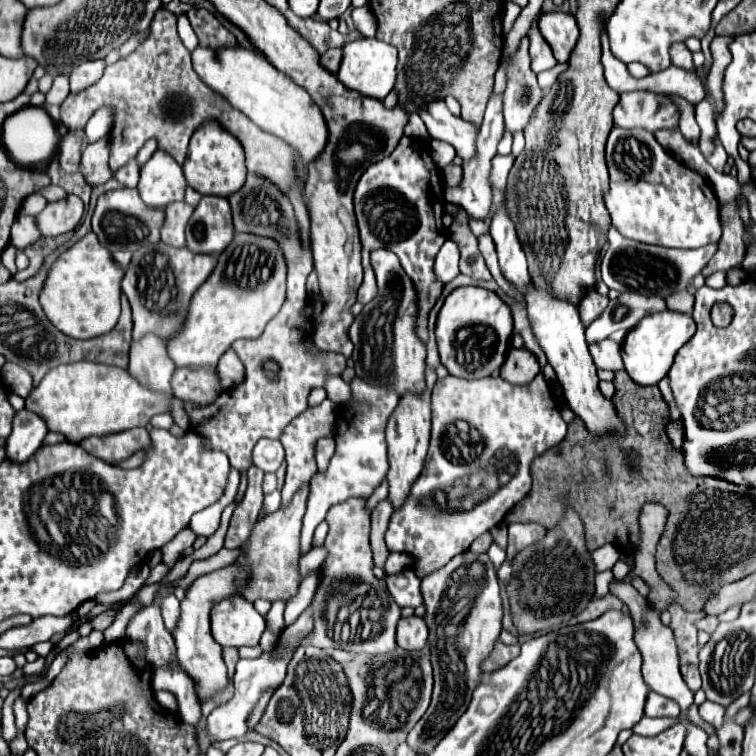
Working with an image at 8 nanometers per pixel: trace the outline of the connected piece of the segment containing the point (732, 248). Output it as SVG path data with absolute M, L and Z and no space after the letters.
M738 200L720 204L722 238L718 242L718 252L706 264L706 270L702 270L702 276L710 276L718 270L728 272L730 268L736 268L742 264L742 258L746 254L746 244L744 244L744 224L738 210L740 210Z

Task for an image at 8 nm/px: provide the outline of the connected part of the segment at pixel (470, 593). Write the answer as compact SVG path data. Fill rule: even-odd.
M458 554L444 568L422 578L426 624L430 630L428 646L434 668L434 694L430 708L410 730L406 742L420 754L430 754L446 736L454 722L466 712L472 690L480 682L480 662L490 654L502 630L502 598L496 568L488 554Z

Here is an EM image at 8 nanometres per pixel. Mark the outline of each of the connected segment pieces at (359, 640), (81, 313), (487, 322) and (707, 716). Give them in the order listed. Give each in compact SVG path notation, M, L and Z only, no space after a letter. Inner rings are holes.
M350 498L348 502L334 504L326 514L326 522L330 526L326 544L324 544L324 548L328 550L328 556L320 566L320 584L310 604L312 616L314 616L310 644L318 648L338 646L348 652L368 652L374 656L386 654L396 648L394 636L396 636L396 624L400 620L400 606L394 600L390 600L386 582L378 580L372 572L374 558L370 548L370 510L366 508L366 498ZM326 600L328 602L338 600L338 610L348 608L348 614L350 614L348 620L338 622L336 616L334 620L328 618Z
M94 232L86 234L80 242L76 242L70 250L62 252L60 258L54 262L54 266L48 272L46 284L42 288L40 294L40 304L48 316L48 320L66 336L72 338L80 338L80 340L88 340L100 334L110 332L120 316L120 294L122 294L122 278L124 278L124 268L118 266L118 262L114 262L112 254L98 242L98 238L94 238Z
M464 286L452 290L436 320L436 340L442 364L458 378L486 378L498 370L510 350L512 312L496 292L478 286Z
M706 700L699 707L700 716L715 729L723 724L725 708L719 704Z

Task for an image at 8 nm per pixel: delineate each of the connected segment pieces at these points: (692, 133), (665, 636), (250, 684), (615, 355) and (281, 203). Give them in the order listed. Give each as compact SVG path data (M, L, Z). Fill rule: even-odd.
M670 96L670 98L680 108L680 122L678 122L680 132L684 134L686 140L690 140L690 138L696 140L700 136L700 128L698 128L696 120L694 120L694 106L690 102L686 102L686 100L678 100L678 96Z
M616 582L610 586L610 594L618 596L630 610L632 614L632 620L636 624L636 646L638 650L642 652L642 658L644 658L644 664L642 664L642 674L644 674L644 682L648 684L650 690L666 696L666 698L672 698L674 702L678 702L680 710L682 710L682 716L688 714L690 706L694 704L694 692L686 686L686 682L682 680L680 676L680 658L678 658L678 646L676 646L676 640L674 640L674 632L662 624L660 620L660 612L650 608L648 600L644 596L640 596L636 592L636 588L628 582Z
M292 644L290 650L286 652L286 656L282 660L276 660L276 662L272 662L272 658L270 658L272 654L262 654L260 658L254 658L254 660L238 660L236 676L234 676L234 688L236 688L234 698L228 700L226 704L214 708L210 712L210 716L206 718L206 736L212 744L228 740L228 738L242 738L246 734L246 718L248 718L250 710L254 708L254 704L258 702L260 692L264 688L276 688L282 684L282 680L286 676L288 660L292 658L292 652L296 650L296 646L298 644Z
M602 340L590 346L590 354L594 358L596 368L604 370L622 370L622 358L620 358L620 346L612 340Z
M250 172L246 178L246 184L236 194L228 196L228 202L232 206L236 232L248 232L248 234L256 234L256 236L264 236L264 238L274 238L274 242L278 242L278 246L286 258L286 266L288 266L288 292L286 292L286 302L284 302L282 310L268 322L268 326L260 338L238 340L232 344L232 350L238 354L238 358L242 360L242 364L246 368L244 382L232 390L222 392L216 402L212 402L204 408L186 404L186 410L190 414L190 422L192 422L192 430L202 434L206 438L206 442L210 442L212 448L228 454L230 464L234 468L238 468L240 472L244 472L252 466L254 444L260 438L278 438L282 434L282 430L286 428L286 424L294 416L298 416L300 412L304 412L308 408L308 404L306 404L308 394L314 388L324 386L330 376L340 376L346 370L346 356L326 352L326 350L316 350L316 346L312 342L314 322L312 322L310 314L306 312L308 300L310 300L308 292L306 292L306 278L314 270L314 262L312 262L310 246L304 244L300 238L300 226L298 226L298 220L294 216L294 208L292 208L288 196L278 186L272 186L272 182L268 178Z

